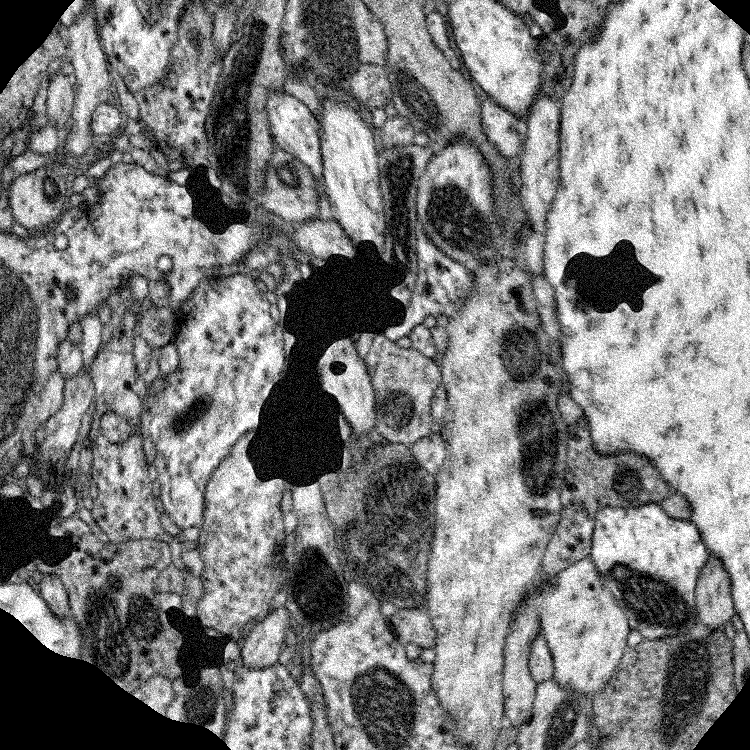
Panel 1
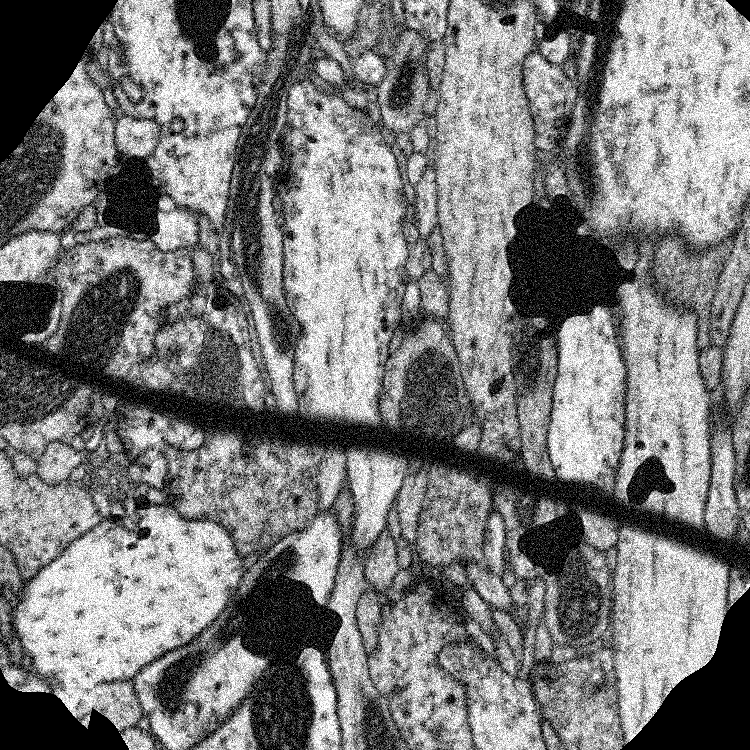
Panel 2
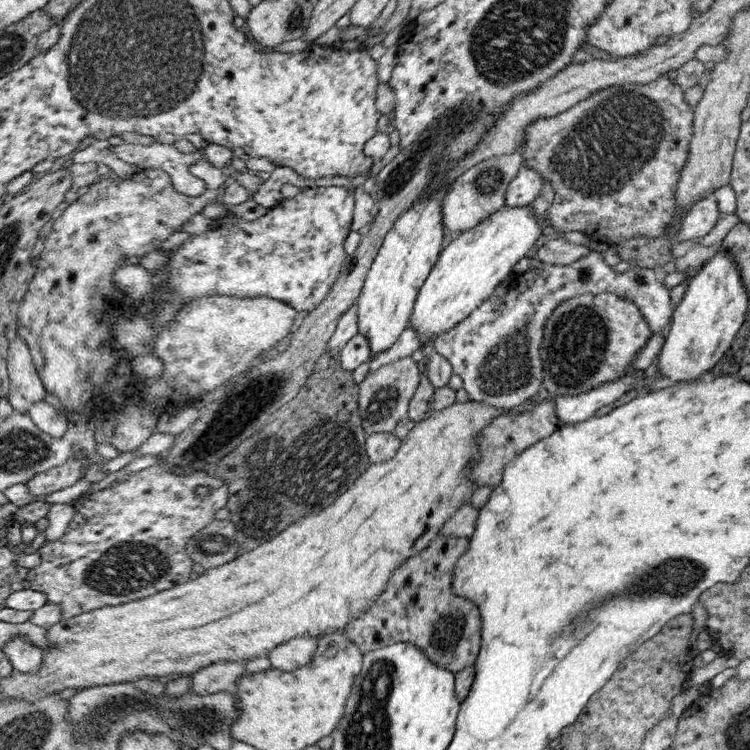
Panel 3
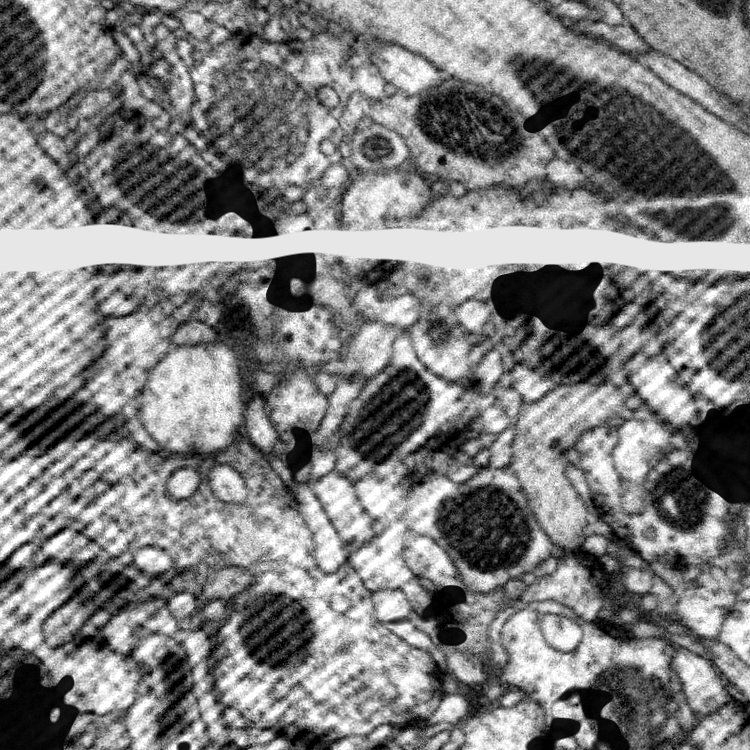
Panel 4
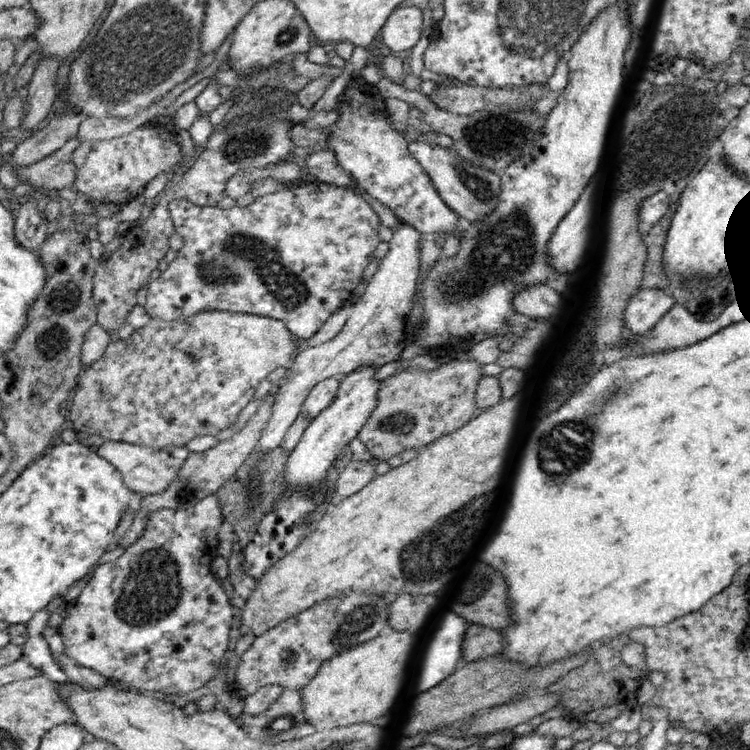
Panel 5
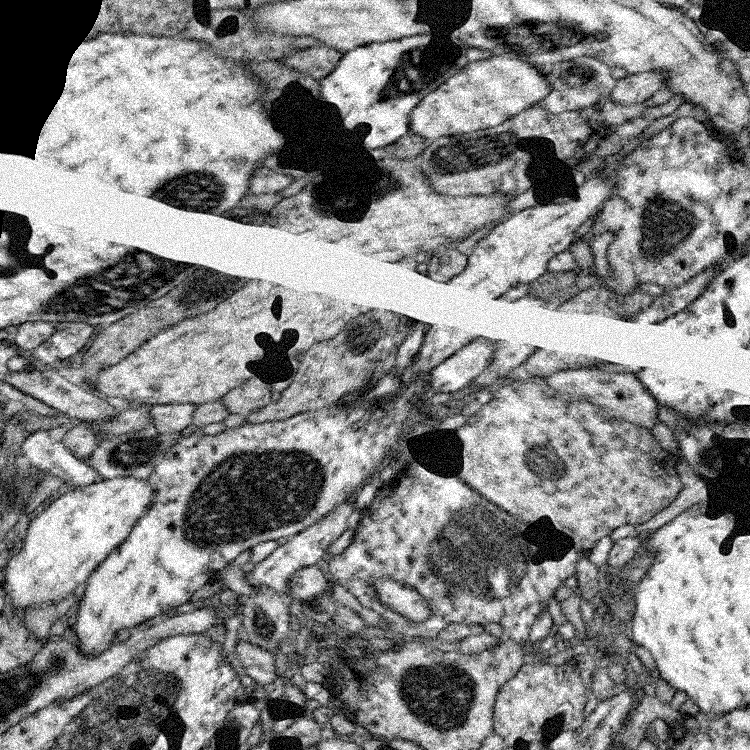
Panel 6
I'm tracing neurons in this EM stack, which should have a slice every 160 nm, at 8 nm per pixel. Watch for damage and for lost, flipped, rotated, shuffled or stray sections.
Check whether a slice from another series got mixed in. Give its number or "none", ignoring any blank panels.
4

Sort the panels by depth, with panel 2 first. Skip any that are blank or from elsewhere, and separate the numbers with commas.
2, 6, 5, 1, 3

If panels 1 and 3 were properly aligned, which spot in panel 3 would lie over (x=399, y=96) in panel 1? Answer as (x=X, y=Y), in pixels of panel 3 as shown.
(x=624, y=233)

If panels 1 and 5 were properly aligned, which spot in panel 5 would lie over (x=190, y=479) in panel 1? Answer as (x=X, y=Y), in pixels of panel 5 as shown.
(x=204, y=298)

